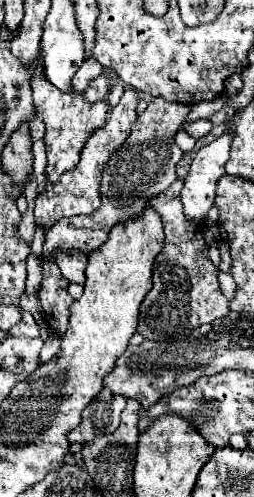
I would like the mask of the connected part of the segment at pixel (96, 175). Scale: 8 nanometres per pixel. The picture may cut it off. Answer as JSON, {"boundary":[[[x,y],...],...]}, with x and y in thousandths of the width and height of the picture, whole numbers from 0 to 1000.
{"boundary":[[[500,175],[484,183],[484,195],[469,203],[461,215],[445,215],[429,223],[421,235],[421,252],[413,260],[382,264],[382,272],[358,272],[350,288],[335,288],[319,324],[303,328],[303,336],[272,348],[256,348],[240,356],[240,364],[224,372],[185,372],[177,388],[161,388],[138,400],[138,445],[154,453],[169,453],[177,461],[193,461],[224,441],[240,437],[287,437],[287,433],[358,433],[390,412],[398,412],[398,392],[390,392],[390,364],[398,364],[398,336],[413,332],[413,320],[508,276],[508,264],[539,239],[539,183]]]}

